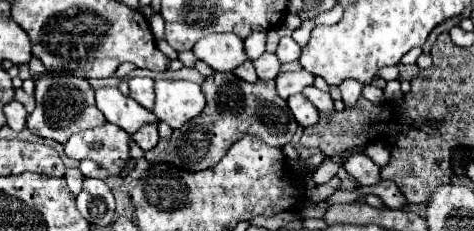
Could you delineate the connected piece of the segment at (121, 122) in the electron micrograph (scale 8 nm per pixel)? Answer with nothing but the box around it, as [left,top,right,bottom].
[97,87,159,133]

